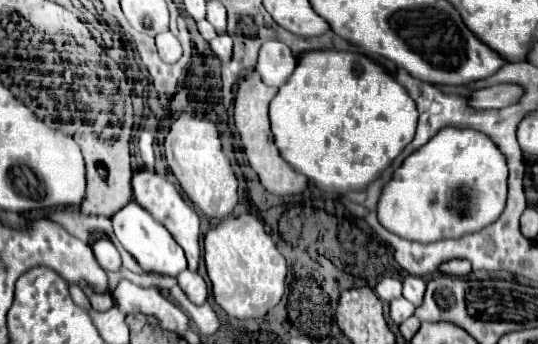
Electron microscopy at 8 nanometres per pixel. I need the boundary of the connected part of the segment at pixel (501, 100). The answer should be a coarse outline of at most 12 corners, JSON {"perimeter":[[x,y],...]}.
{"perimeter":[[494,85],[468,95],[472,109],[502,109],[516,103],[516,85]]}

